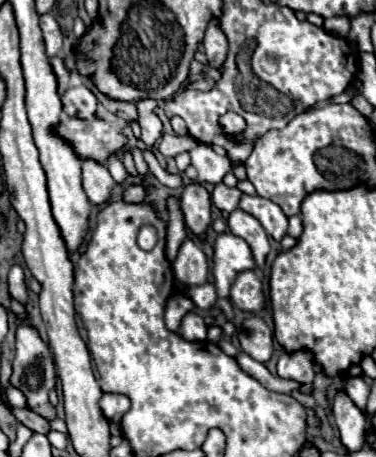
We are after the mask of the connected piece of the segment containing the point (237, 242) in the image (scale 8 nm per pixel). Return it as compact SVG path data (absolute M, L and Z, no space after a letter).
M223 232L217 236L213 246L213 276L219 298L229 296L229 286L239 272L253 268L255 260L249 244L243 238L231 232Z

